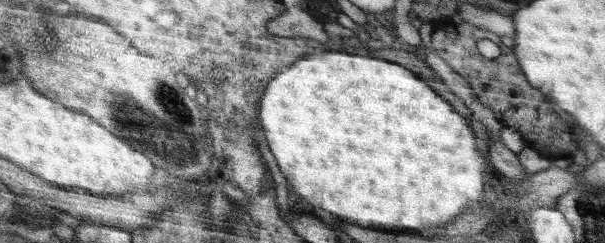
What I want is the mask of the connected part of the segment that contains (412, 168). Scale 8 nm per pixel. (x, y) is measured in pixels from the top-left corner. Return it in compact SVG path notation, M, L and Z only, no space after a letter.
M325 51L317 55L305 57L303 61L297 61L291 65L291 69L285 69L271 81L271 89L266 89L266 95L260 101L261 120L263 129L266 130L267 141L270 142L268 152L276 161L280 172L285 176L288 185L291 185L303 199L307 199L313 205L319 205L321 209L329 209L331 213L337 213L341 217L351 219L357 225L381 225L381 227L437 227L447 225L451 219L459 213L463 213L467 207L477 207L483 199L485 183L489 177L485 177L487 163L485 157L477 151L475 137L471 129L467 127L465 119L457 115L447 101L443 101L431 87L427 87L421 79L417 79L411 71L399 64L383 59L371 59L367 55L351 55L341 51Z

